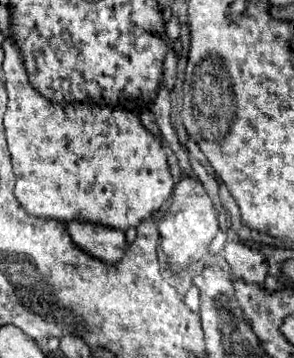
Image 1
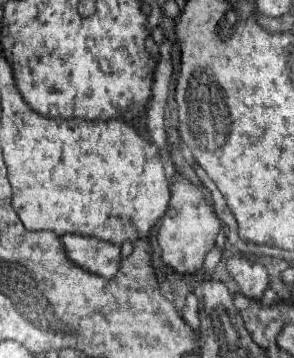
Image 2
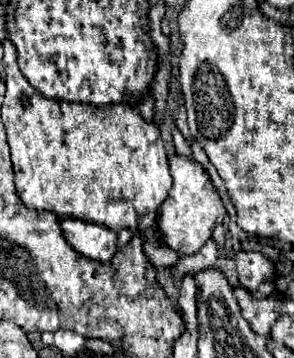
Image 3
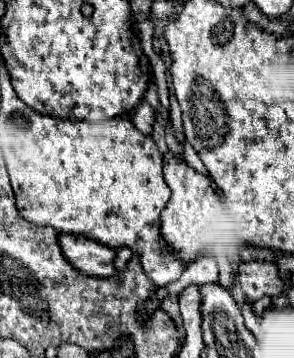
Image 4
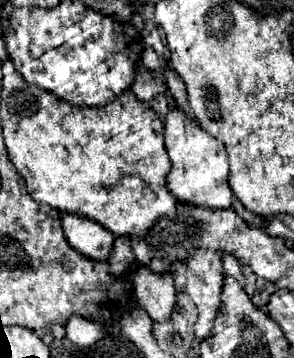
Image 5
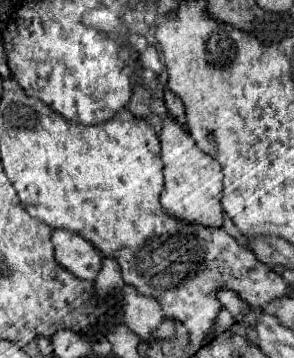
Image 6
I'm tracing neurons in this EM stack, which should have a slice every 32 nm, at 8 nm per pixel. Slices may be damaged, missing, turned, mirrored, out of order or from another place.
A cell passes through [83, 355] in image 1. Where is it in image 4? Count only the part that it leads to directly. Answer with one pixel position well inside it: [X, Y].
[74, 357]

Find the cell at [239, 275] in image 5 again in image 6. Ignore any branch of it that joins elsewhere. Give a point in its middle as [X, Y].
[235, 306]

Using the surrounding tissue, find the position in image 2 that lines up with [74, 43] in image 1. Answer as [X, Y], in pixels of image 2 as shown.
[68, 57]

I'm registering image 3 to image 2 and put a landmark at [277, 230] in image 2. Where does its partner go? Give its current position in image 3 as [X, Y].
[277, 221]

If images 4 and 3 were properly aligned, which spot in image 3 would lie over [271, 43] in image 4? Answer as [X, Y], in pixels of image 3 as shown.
[278, 34]

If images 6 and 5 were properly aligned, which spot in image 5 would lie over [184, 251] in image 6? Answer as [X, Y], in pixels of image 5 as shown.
[192, 229]

